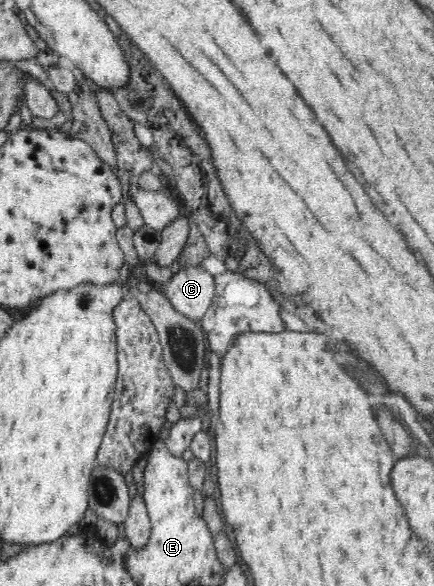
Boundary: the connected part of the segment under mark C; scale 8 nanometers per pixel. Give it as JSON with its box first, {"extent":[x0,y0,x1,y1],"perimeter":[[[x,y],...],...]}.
{"extent":[162,265,215,322],"perimeter":[[[200,265],[182,266],[162,287],[176,312],[196,322],[208,312],[215,297],[215,281]]]}

